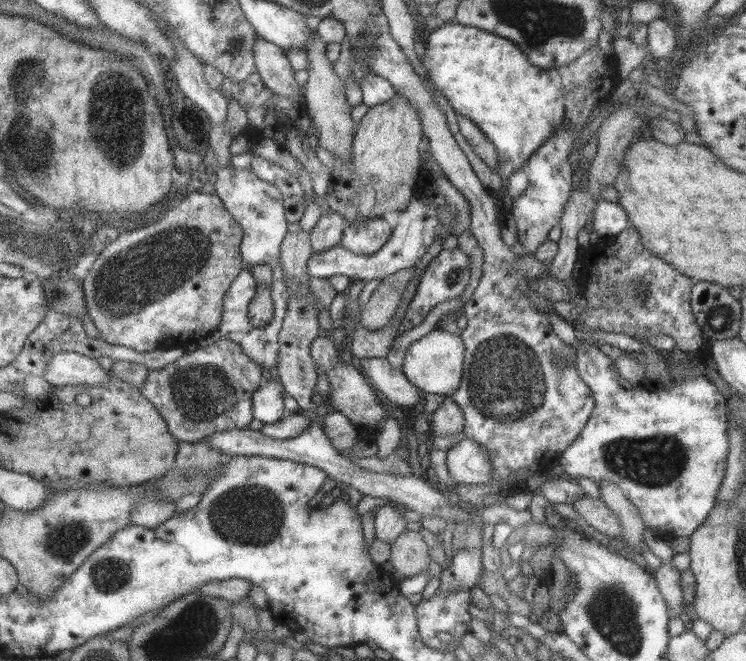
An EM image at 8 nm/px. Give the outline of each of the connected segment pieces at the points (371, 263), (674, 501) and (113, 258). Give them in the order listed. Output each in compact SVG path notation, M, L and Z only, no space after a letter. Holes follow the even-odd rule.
M429 153L421 155L421 172L419 178L415 182L413 188L413 196L405 206L403 212L399 214L398 221L392 229L389 238L385 244L370 255L353 254L347 248L337 244L329 249L323 249L317 253L311 253L307 258L307 274L309 277L329 278L333 274L342 274L350 281L361 280L367 282L371 279L385 278L398 270L403 270L415 266L423 253L427 251L427 247L439 239L446 244L451 243L454 238L461 233L470 230L471 216L469 216L469 204L465 197L461 196L455 186L447 180L447 177L441 168L437 166L437 162L433 160L433 156ZM441 206L451 206L457 212L457 219L453 225L441 225L437 219L437 210Z
M580 339L578 345L574 346L575 359L572 357L571 362L576 366L577 373L580 375L581 381L591 390L593 394L593 410L587 418L587 422L581 428L581 432L577 434L577 438L570 442L570 446L566 447L559 456L557 456L558 465L561 466L563 471L573 478L589 478L596 485L601 482L611 482L615 484L619 490L625 494L625 498L634 504L639 512L639 516L645 526L655 528L660 534L671 534L671 536L688 537L693 534L693 530L697 526L701 526L701 522L707 518L707 514L711 512L711 508L715 506L717 501L717 489L725 476L725 463L728 452L727 442L727 422L726 422L726 400L721 392L717 391L713 382L707 376L692 376L688 380L682 380L680 384L670 384L665 388L657 388L657 390L648 390L646 386L634 388L627 380L624 380L616 370L612 361L602 354L593 344L589 341Z
M193 190L191 194L187 194L187 196L177 204L177 208L169 210L161 220L153 222L151 226L145 226L145 228L139 228L139 230L121 234L121 236L115 238L115 240L113 240L113 238L105 239L104 247L92 263L81 284L85 308L95 329L99 331L99 340L103 340L111 345L117 344L119 346L125 346L139 353L145 353L150 352L151 350L165 350L173 347L184 349L185 346L197 343L200 339L214 333L221 323L223 296L225 296L225 292L227 292L227 288L229 288L231 281L243 268L240 256L242 236L243 231L241 230L241 227L233 220L231 214L225 210L223 203L221 203L221 199L219 199L217 195L212 193L199 193L198 191Z

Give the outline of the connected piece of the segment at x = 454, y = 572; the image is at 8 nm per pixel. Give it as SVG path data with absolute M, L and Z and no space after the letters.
M461 550L452 556L449 567L439 574L439 586L435 594L448 594L459 590L469 590L477 584L481 573L481 551Z

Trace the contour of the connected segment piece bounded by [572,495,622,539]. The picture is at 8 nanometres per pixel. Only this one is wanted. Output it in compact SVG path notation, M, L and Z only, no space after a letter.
M581 495L573 499L572 508L597 532L608 537L622 538L619 520L616 520L615 514L607 508L603 501Z

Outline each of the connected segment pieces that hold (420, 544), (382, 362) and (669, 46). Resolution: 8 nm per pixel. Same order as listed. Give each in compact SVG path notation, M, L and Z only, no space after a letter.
M403 529L389 544L392 573L399 572L403 578L425 572L429 564L429 548L417 531Z
M386 359L361 360L361 374L369 378L370 386L394 406L414 406L419 401L417 388L412 386L401 370L390 367Z
M657 17L646 26L647 52L650 52L655 59L671 56L675 52L675 43L677 43L675 25L669 24L664 17Z

